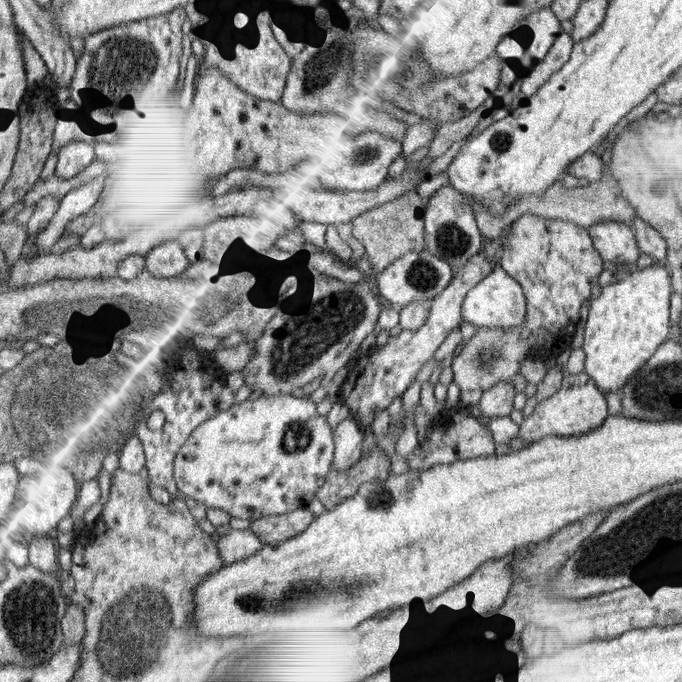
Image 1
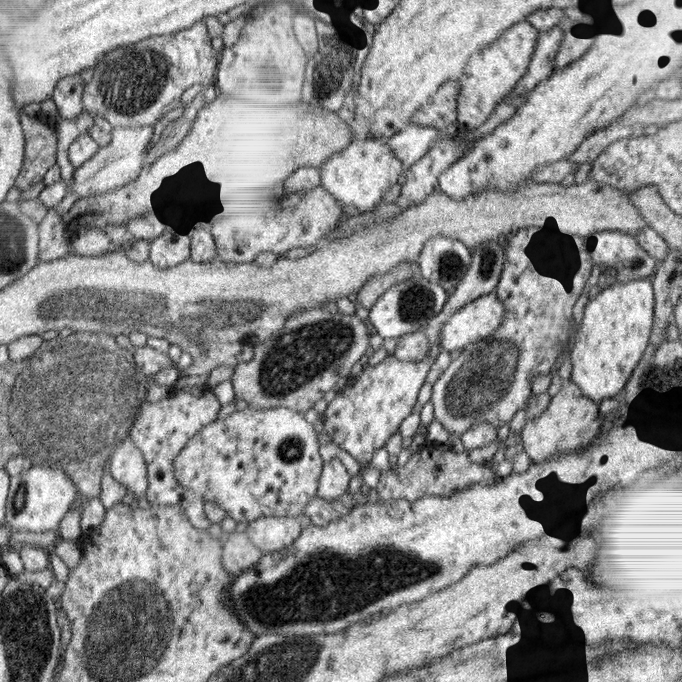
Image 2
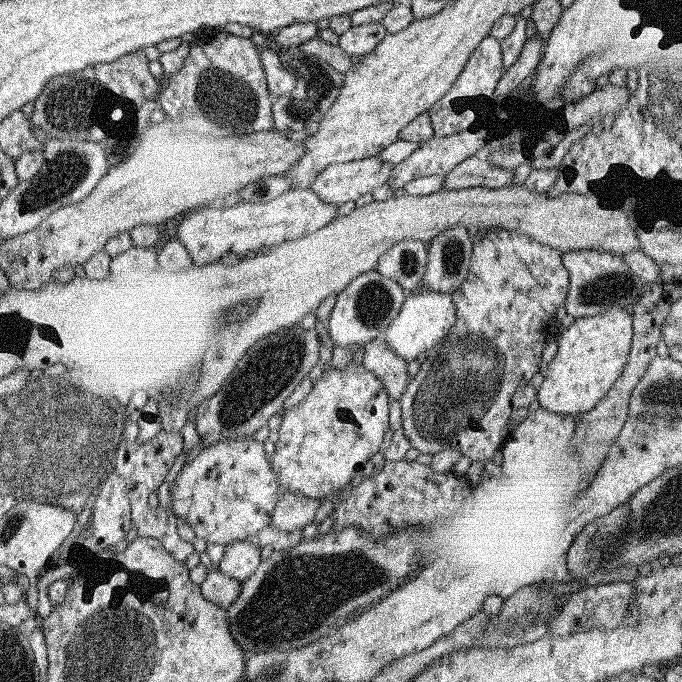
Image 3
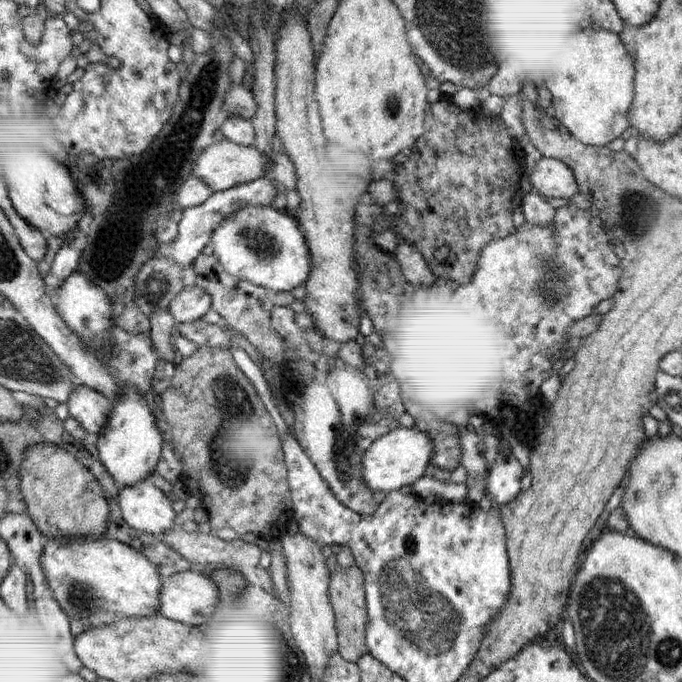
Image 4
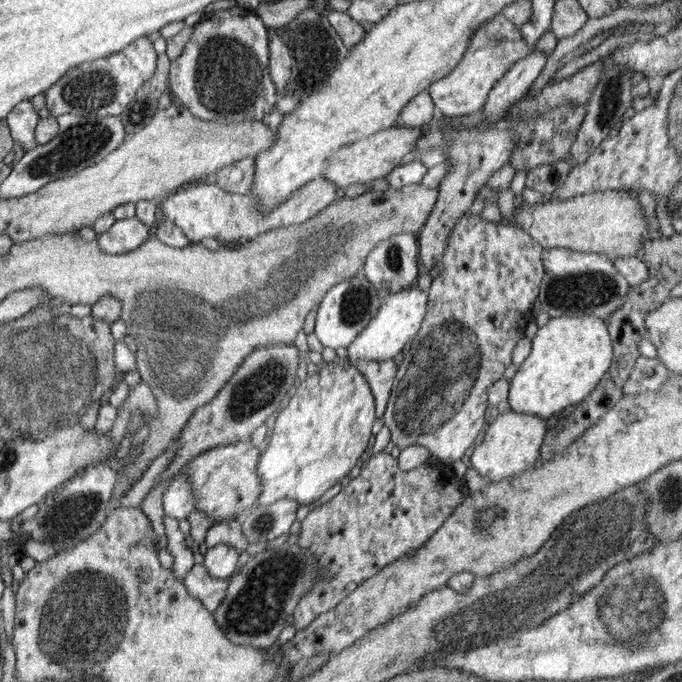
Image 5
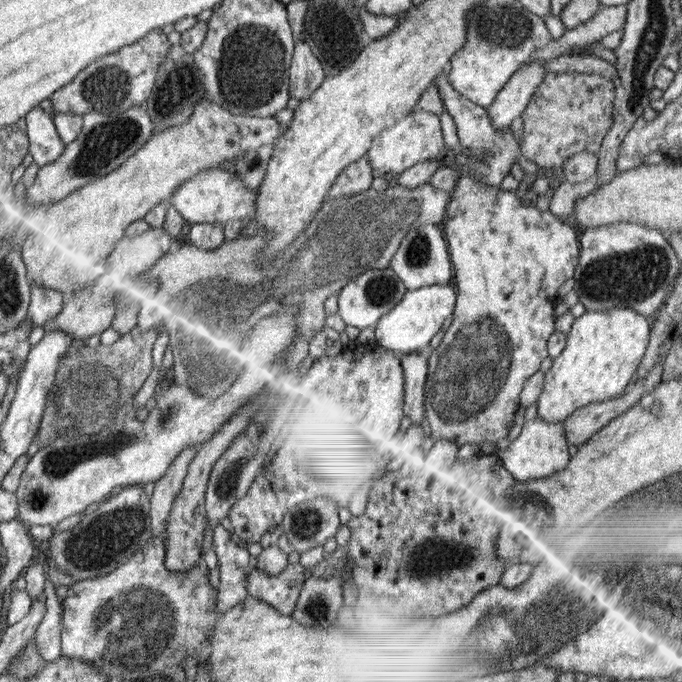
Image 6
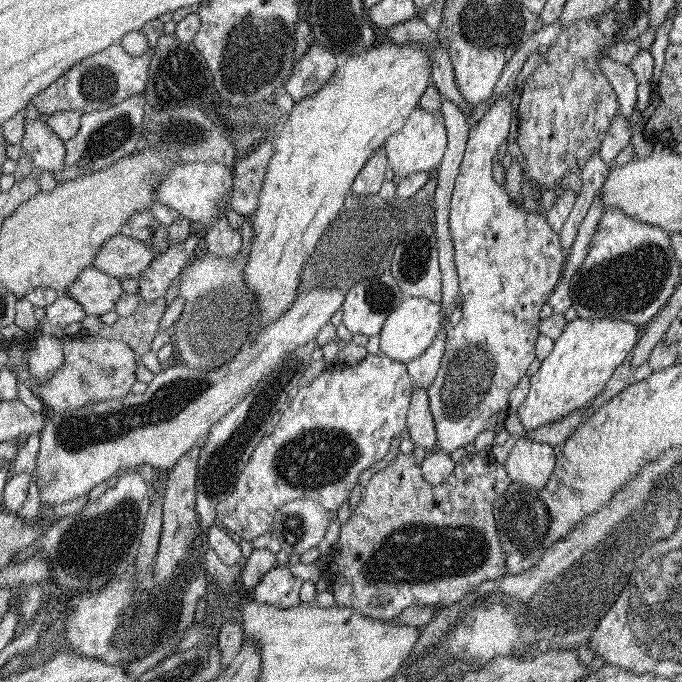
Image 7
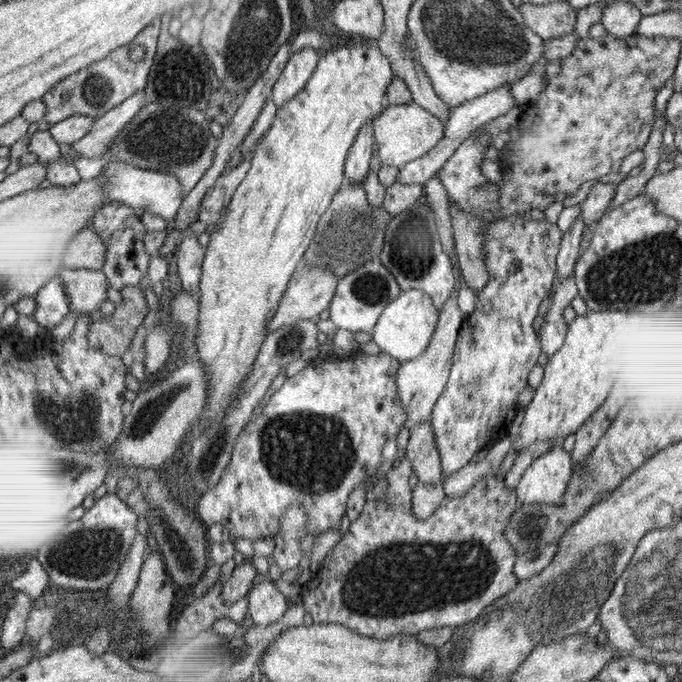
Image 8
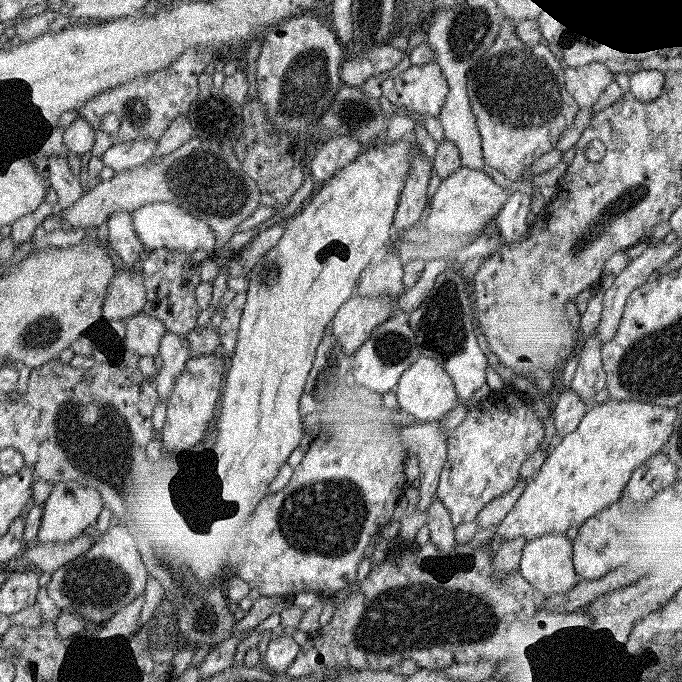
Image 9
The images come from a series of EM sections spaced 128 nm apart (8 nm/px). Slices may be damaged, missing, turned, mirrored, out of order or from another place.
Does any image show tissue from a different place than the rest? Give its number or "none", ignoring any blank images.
4

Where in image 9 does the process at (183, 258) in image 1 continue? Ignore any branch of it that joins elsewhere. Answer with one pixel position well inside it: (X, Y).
(125, 297)

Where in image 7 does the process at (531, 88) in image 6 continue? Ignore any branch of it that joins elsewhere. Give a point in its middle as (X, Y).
(507, 265)

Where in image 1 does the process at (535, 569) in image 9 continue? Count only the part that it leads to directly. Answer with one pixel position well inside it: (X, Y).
(581, 405)

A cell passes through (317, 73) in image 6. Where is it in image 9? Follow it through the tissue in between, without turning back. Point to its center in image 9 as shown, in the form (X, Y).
(341, 152)

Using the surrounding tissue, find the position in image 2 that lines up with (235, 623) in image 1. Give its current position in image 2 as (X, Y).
(229, 626)

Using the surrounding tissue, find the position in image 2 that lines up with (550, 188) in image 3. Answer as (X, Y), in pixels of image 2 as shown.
(581, 179)

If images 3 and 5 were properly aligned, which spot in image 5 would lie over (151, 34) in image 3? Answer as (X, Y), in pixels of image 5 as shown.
(167, 15)

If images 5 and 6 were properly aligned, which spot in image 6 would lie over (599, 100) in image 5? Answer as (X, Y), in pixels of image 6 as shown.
(625, 87)

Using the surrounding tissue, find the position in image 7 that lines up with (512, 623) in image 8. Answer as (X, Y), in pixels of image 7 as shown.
(515, 611)

